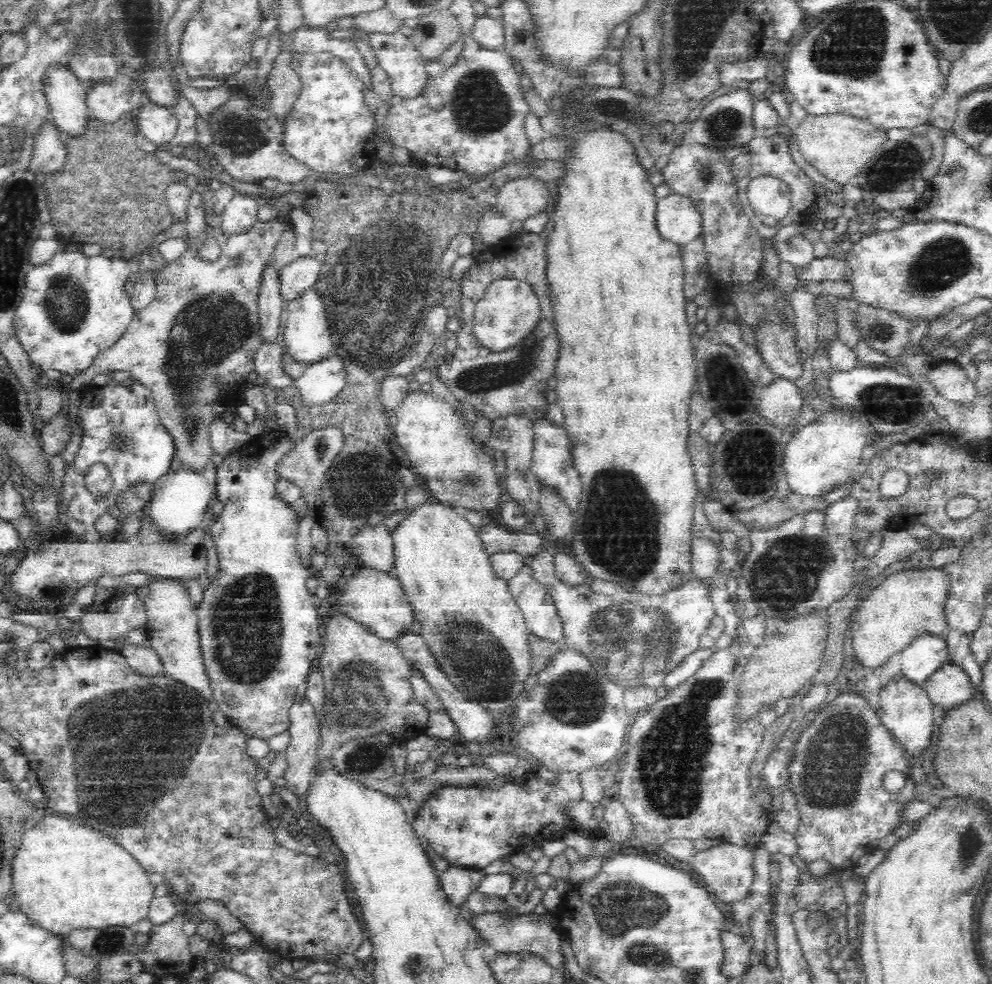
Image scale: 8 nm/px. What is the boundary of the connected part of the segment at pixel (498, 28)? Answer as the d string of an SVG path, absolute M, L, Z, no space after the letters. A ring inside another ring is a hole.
M476 17L469 30L469 38L484 50L505 51L502 21L498 17Z

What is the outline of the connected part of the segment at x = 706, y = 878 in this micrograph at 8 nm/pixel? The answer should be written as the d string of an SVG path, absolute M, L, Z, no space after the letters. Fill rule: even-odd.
M721 842L719 845L698 852L690 864L695 870L699 883L703 884L709 893L718 900L719 904L730 906L748 897L754 879L754 853L748 846Z

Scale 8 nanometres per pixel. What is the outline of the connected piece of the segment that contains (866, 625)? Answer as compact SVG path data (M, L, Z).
M931 567L929 570L908 570L888 575L886 580L876 588L868 591L861 604L856 608L852 616L853 625L852 648L854 648L854 660L862 668L880 668L884 666L894 654L901 653L908 648L918 636L929 634L930 636L943 636L947 629L947 620L944 614L944 601L949 587L948 577L941 571Z

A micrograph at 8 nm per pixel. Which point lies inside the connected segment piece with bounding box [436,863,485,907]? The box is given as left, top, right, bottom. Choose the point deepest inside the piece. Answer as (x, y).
(457, 882)

